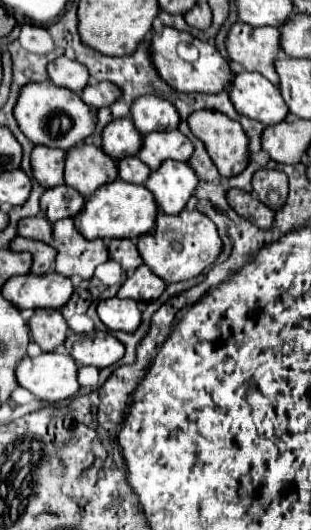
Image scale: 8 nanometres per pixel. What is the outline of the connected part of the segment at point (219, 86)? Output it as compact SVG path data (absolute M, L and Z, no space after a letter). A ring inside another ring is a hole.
M164 27L162 35L154 35L152 37L152 57L154 57L154 65L158 65L160 77L172 89L178 89L182 93L222 93L230 85L230 81L234 81L234 73L232 73L228 61L220 55L220 51L214 45L210 45L206 41L200 41L200 39L192 37L190 33L182 33L182 31L170 29L170 27ZM178 43L196 45L198 51L200 51L198 61L196 63L188 63L188 61L180 59L178 53L176 53Z

